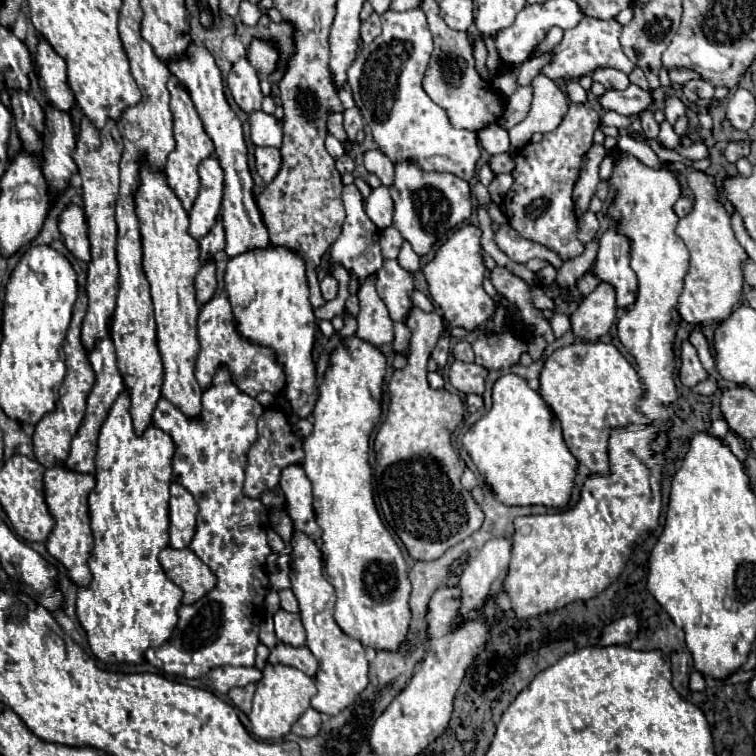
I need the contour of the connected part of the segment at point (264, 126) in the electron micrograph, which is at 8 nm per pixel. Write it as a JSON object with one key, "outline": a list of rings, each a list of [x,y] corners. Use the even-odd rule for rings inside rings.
{"outline":[[[255,111],[249,115],[251,125],[251,141],[257,147],[281,147],[281,123],[263,111]]]}

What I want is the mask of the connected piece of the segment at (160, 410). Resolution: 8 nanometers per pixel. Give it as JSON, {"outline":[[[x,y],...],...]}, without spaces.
{"outline":[[[225,367],[215,371],[211,387],[203,391],[201,403],[203,403],[201,415],[191,419],[191,417],[185,417],[171,401],[161,397],[153,413],[153,425],[165,431],[167,435],[171,435],[175,443],[173,481],[183,485],[199,505],[197,533],[189,547],[195,551],[195,555],[199,555],[199,559],[203,559],[203,563],[209,565],[209,569],[217,577],[217,585],[203,599],[199,599],[191,607],[179,607],[179,623],[169,643],[177,645],[179,649],[191,655],[191,663],[185,665],[181,673],[177,671],[177,675],[185,675],[187,679],[199,679],[209,669],[215,669],[221,665],[233,665],[233,667],[255,665],[255,647],[259,641],[259,623],[261,623],[263,601],[265,601],[263,595],[267,595],[269,591],[265,565],[271,553],[271,547],[267,543],[267,527],[269,527],[267,511],[259,499],[251,499],[243,493],[247,451],[257,439],[257,419],[261,417],[263,407],[233,383]]]}

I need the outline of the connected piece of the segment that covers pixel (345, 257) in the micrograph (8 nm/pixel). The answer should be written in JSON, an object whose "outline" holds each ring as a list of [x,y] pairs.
{"outline":[[[347,185],[343,189],[343,205],[347,211],[345,223],[343,223],[343,231],[337,237],[337,241],[331,247],[331,261],[333,263],[341,263],[351,275],[359,277],[359,281],[363,283],[371,273],[375,273],[381,265],[383,265],[383,255],[381,255],[381,245],[379,245],[379,235],[381,231],[371,223],[371,219],[367,217],[365,209],[363,209],[363,199],[361,193],[357,191],[355,185]]]}

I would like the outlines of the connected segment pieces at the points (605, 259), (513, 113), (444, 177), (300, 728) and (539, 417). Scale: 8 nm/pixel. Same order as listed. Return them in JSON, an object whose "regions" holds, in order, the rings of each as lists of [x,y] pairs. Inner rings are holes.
{"regions":[[[[613,225],[601,239],[599,239],[599,253],[591,267],[595,275],[611,283],[617,291],[617,307],[627,309],[637,299],[637,275],[629,267],[631,261],[631,239],[617,231]]],[[[519,87],[507,103],[507,111],[503,115],[505,119],[505,129],[509,131],[517,123],[521,123],[527,117],[527,111],[531,107],[531,87]]],[[[415,163],[395,165],[395,183],[391,187],[391,197],[395,201],[393,225],[401,231],[403,239],[411,243],[413,251],[419,257],[427,255],[437,241],[457,229],[463,221],[467,221],[473,211],[471,189],[467,181],[451,173],[419,171]]],[[[309,707],[293,725],[293,733],[301,735],[301,737],[315,737],[321,729],[321,713],[315,711],[313,707]]],[[[509,373],[493,385],[493,407],[463,437],[463,447],[503,505],[567,507],[577,459],[565,445],[561,423],[525,379]]]]}

